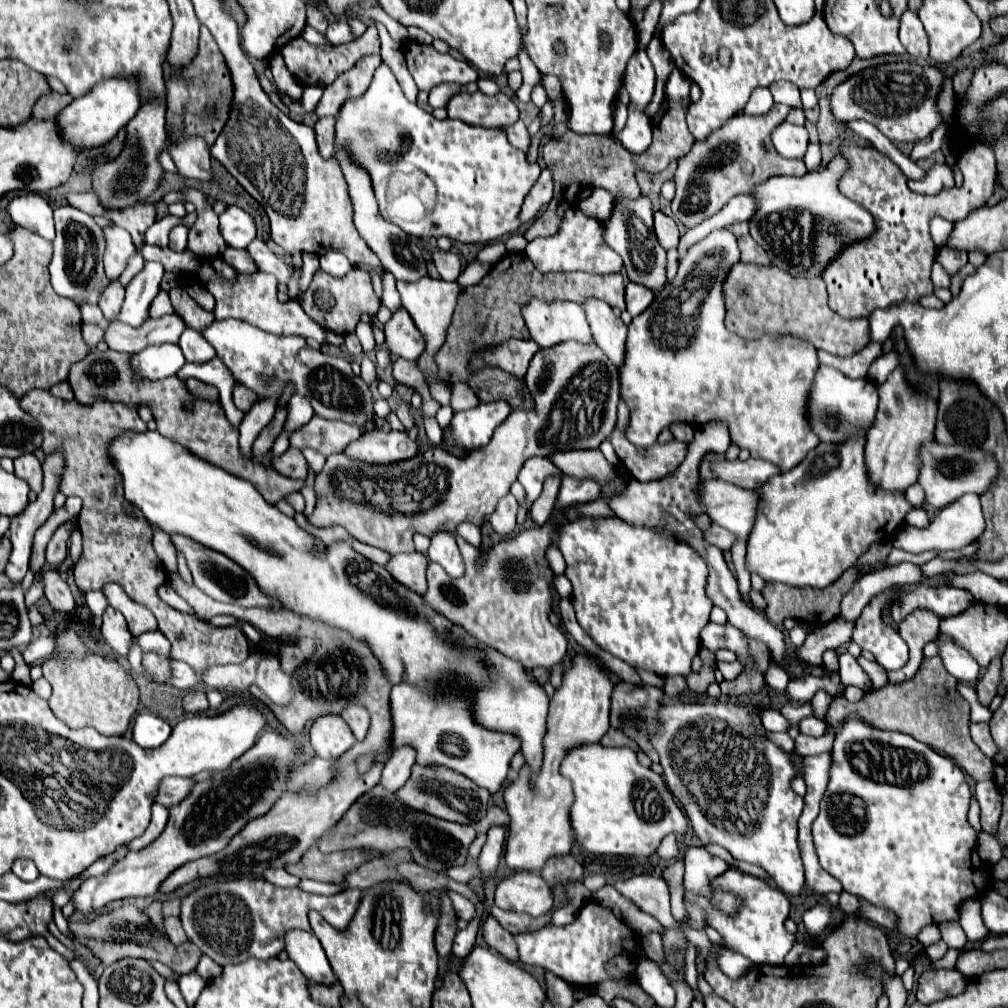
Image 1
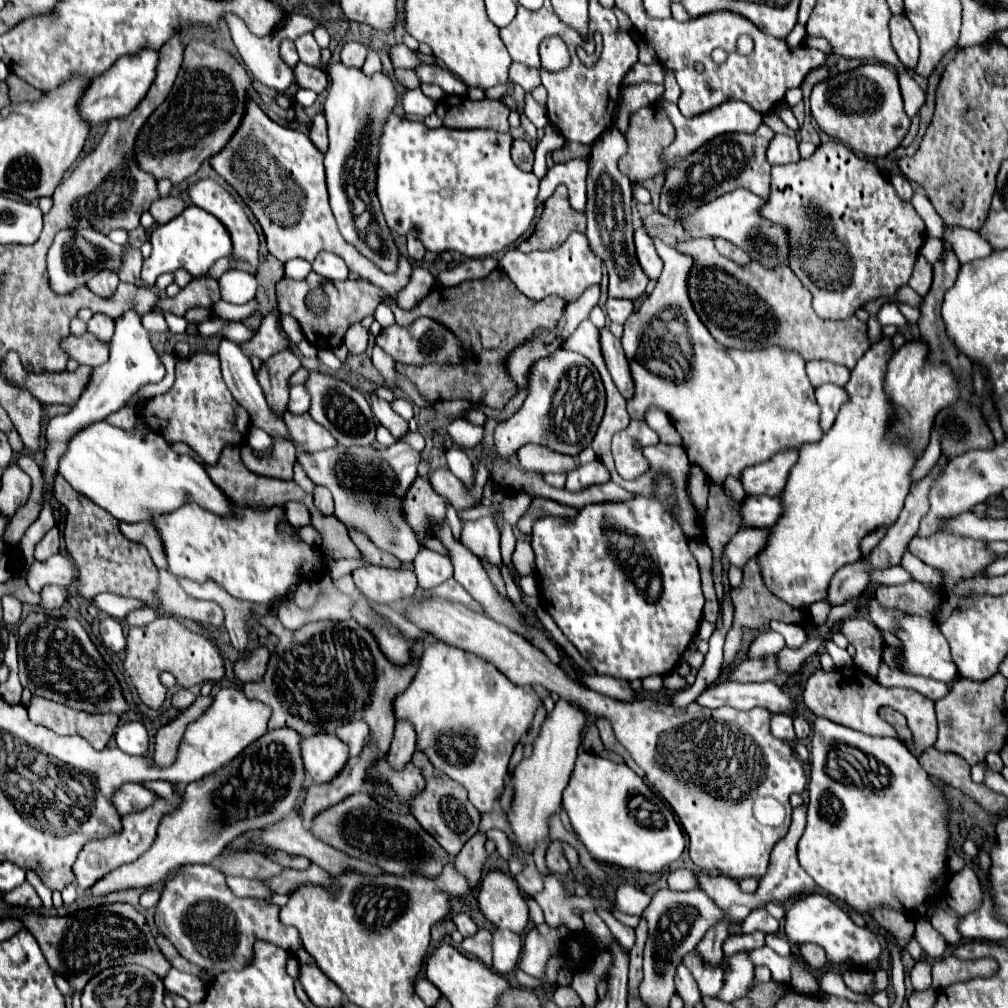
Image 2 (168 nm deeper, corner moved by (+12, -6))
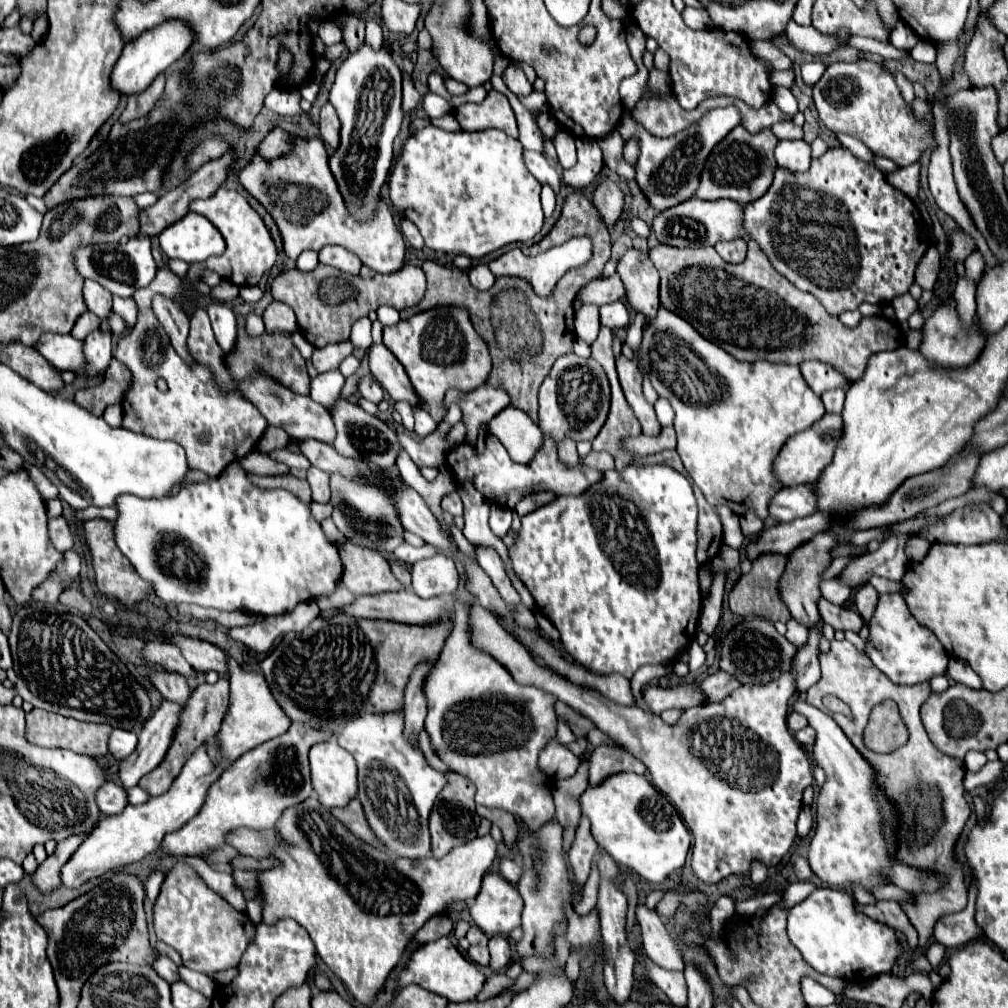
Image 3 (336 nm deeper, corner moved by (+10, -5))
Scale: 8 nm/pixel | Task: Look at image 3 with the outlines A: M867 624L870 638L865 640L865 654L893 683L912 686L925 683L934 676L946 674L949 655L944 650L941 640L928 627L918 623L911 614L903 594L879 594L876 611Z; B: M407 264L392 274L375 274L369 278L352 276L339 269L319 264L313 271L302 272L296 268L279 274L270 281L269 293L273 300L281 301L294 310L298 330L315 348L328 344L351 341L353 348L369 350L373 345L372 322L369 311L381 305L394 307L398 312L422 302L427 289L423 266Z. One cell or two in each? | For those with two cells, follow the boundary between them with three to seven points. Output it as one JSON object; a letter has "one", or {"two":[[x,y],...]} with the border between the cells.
{"A":"one","B":{"two":[[367,316],[361,316],[351,325],[348,335],[349,340]]}}

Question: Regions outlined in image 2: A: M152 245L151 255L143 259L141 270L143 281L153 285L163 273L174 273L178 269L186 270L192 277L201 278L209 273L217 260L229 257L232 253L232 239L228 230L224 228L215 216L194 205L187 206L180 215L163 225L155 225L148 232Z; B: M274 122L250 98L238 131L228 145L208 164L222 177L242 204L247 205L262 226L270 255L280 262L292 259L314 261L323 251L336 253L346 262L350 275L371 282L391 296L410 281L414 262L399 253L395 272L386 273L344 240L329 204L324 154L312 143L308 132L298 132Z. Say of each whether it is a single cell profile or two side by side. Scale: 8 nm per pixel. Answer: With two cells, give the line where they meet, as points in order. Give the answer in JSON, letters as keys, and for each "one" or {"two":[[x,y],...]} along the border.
{"A":"one","B":"one"}

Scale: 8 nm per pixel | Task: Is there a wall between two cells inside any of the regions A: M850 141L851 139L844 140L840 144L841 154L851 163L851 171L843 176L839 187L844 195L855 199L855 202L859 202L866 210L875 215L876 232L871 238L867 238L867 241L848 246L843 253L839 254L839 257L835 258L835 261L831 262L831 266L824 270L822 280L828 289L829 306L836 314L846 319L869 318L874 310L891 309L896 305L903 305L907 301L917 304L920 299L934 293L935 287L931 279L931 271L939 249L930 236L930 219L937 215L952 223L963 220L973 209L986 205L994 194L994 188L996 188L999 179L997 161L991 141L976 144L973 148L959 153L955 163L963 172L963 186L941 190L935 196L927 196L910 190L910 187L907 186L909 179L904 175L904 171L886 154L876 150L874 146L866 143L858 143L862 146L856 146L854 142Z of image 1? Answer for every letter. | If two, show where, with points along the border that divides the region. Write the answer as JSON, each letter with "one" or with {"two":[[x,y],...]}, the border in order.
{"A":"one"}

